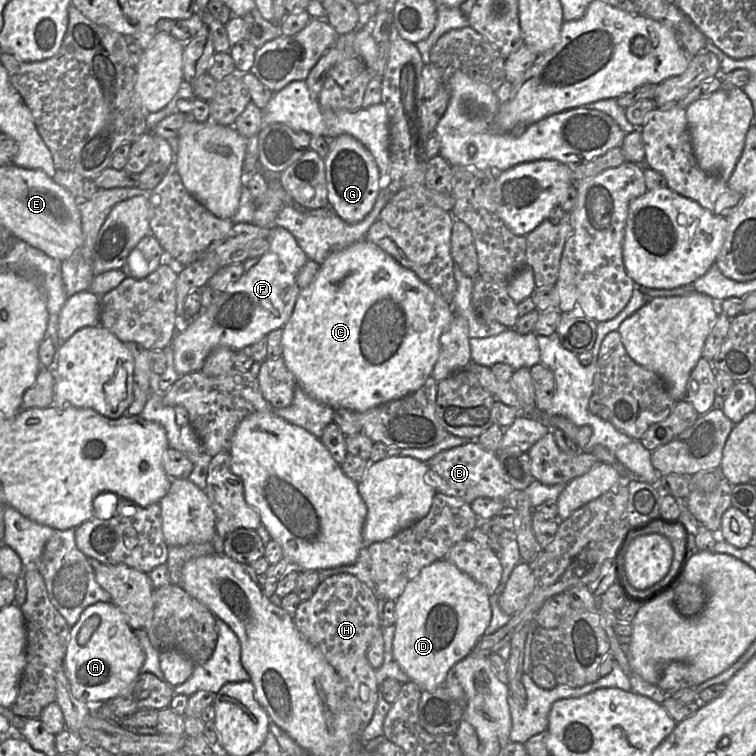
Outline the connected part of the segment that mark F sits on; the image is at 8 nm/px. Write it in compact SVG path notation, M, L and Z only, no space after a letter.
M274 225L269 226L269 228L270 235L268 236L268 240L270 247L261 256L260 261L245 272L238 281L230 285L214 304L202 309L198 315L187 323L180 322L180 329L170 344L174 350L175 370L180 376L200 371L205 359L214 348L225 346L232 350L239 350L252 346L271 331L283 328L290 318L300 292L300 288L296 283L296 276L308 261L308 257L288 230Z

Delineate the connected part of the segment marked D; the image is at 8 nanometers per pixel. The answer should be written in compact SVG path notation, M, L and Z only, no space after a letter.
M448 558L426 565L417 577L407 583L403 593L396 599L393 655L409 680L417 684L422 691L434 691L443 686L450 669L472 652L491 622L490 596L484 585Z

